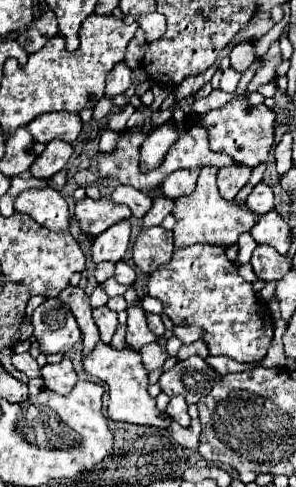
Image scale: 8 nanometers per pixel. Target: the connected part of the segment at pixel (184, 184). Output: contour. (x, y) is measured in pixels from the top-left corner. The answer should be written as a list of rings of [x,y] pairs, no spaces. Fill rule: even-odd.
[[[183,168],[177,172],[171,172],[163,184],[161,190],[165,196],[169,196],[171,200],[177,200],[181,196],[189,196],[195,190],[195,182],[199,176],[199,168]]]

